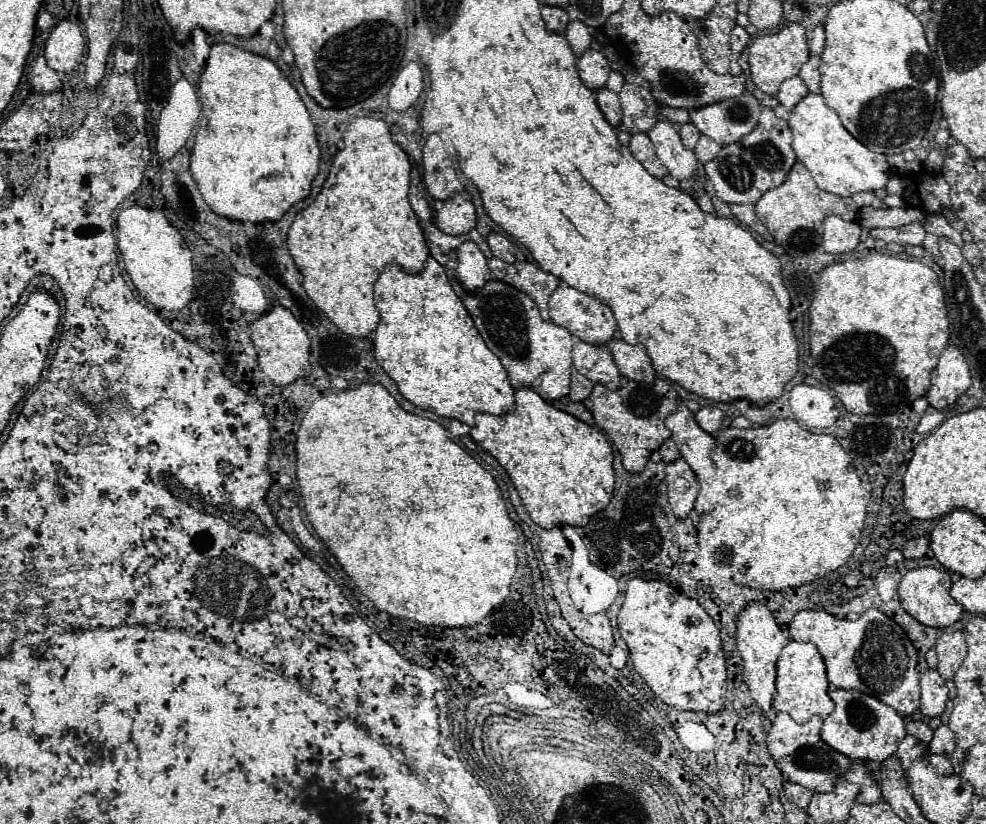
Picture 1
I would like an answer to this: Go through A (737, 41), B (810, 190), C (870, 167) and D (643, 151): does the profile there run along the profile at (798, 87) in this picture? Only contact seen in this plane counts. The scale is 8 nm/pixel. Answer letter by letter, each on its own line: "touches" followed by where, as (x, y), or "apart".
A: apart
B: apart
C: touches (799, 101)
D: apart

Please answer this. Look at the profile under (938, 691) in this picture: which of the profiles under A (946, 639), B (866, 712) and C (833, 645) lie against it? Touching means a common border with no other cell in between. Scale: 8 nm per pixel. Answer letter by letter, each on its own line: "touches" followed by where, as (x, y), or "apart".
A: touches (940, 673)
B: apart
C: touches (920, 690)

